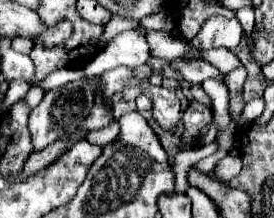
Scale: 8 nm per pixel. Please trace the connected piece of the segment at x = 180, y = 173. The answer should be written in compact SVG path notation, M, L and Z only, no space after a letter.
M214 140L210 144L197 149L190 149L178 153L175 156L175 161L172 169L175 173L175 189L176 193L186 193L190 187L187 181L187 175L190 167L198 161L214 154L217 150L217 142Z

